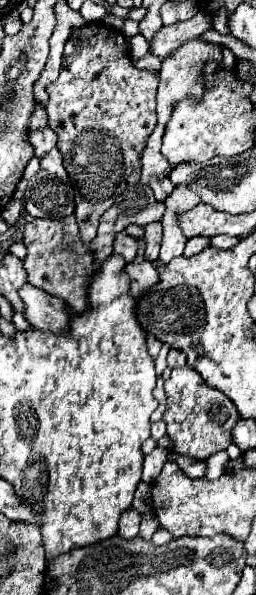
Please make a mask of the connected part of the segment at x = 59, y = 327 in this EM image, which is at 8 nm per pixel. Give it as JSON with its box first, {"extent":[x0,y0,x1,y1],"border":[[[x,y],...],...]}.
{"extent":[19,284,71,334],"border":[[[29,284],[21,288],[19,296],[25,302],[25,318],[33,328],[49,330],[53,334],[63,334],[69,330],[71,310],[61,298],[55,298]]]}

